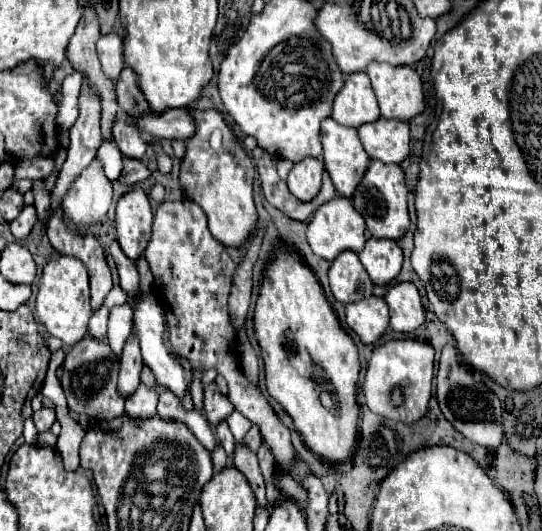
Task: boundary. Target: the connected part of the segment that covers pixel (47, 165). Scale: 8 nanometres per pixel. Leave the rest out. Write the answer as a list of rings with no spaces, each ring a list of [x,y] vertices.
[[[36,158],[36,160],[30,160],[30,164],[16,166],[16,174],[22,174],[22,178],[30,178],[30,180],[48,178],[52,170],[54,170],[52,158]]]

